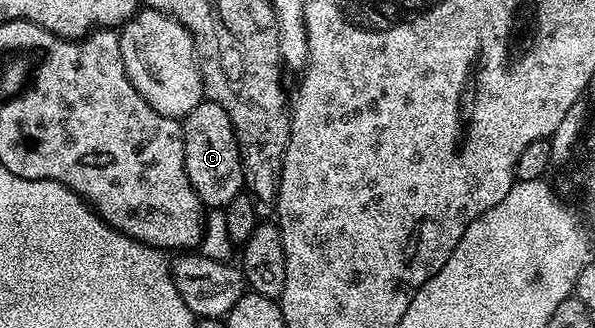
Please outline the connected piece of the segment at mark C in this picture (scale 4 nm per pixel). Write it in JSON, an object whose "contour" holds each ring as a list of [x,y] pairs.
{"contour":[[[203,99],[183,119],[183,155],[187,179],[195,187],[202,206],[224,210],[231,199],[235,199],[245,189],[245,176],[241,166],[241,152],[231,127],[231,119],[219,103]]]}

